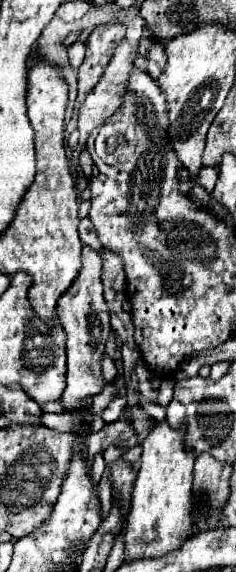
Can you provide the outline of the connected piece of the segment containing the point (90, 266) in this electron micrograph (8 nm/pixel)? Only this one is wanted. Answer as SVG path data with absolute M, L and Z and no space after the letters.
M86 243L82 245L82 269L70 289L58 299L56 315L60 325L64 327L66 339L66 355L68 355L68 379L62 395L62 407L74 411L82 407L92 395L100 393L104 387L100 375L100 359L104 353L104 345L110 333L110 313L102 295L102 257L94 253Z

